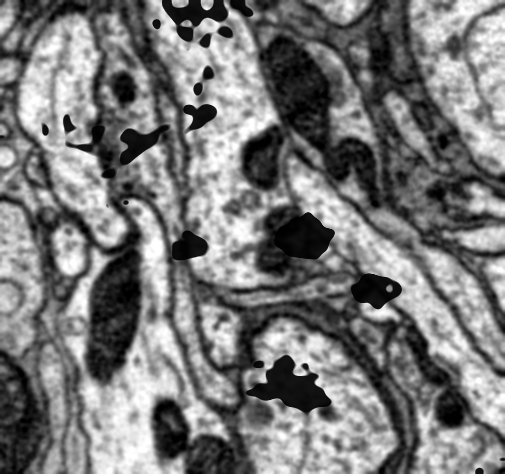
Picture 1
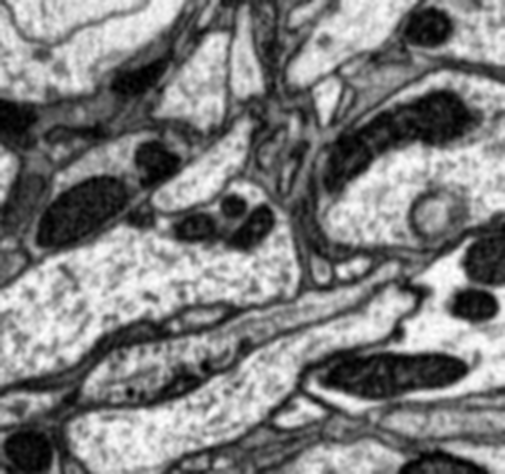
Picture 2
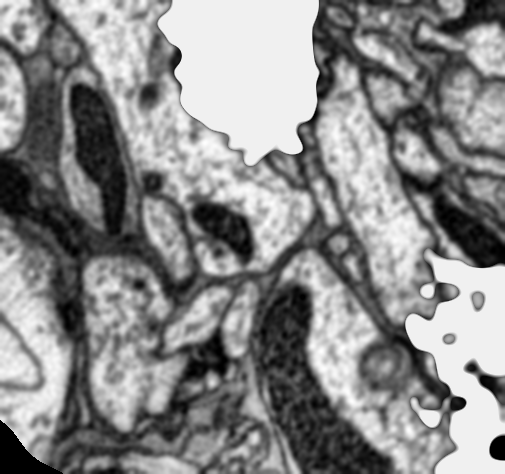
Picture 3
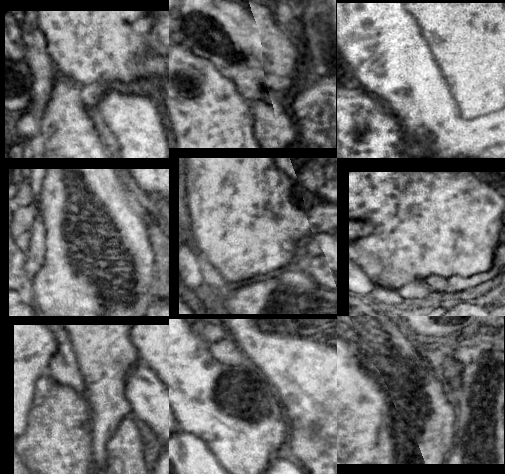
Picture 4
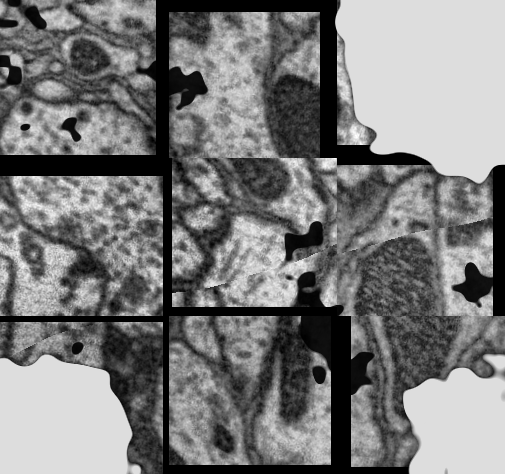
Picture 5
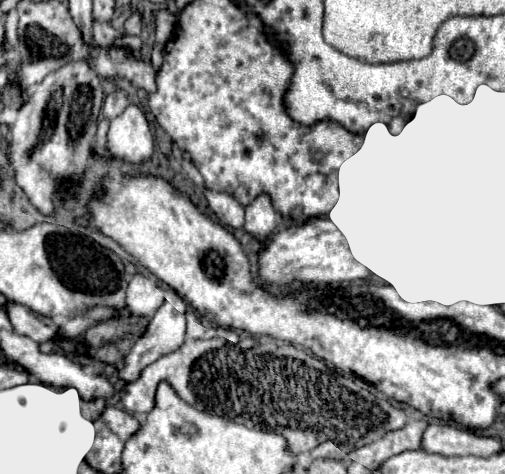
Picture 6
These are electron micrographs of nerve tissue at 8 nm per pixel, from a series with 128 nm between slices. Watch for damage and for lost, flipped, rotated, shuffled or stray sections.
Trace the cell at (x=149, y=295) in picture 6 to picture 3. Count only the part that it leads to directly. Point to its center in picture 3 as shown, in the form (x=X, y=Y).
(x=356, y=271)

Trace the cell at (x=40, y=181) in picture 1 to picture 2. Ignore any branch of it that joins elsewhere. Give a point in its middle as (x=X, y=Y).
(x=198, y=464)

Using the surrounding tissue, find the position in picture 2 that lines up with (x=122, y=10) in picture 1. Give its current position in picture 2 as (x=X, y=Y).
(x=36, y=385)

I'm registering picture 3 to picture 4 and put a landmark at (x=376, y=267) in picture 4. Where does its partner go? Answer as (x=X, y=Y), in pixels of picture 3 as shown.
(x=223, y=352)

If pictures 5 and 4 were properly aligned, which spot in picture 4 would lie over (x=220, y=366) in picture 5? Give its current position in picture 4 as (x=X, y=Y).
(x=224, y=92)

